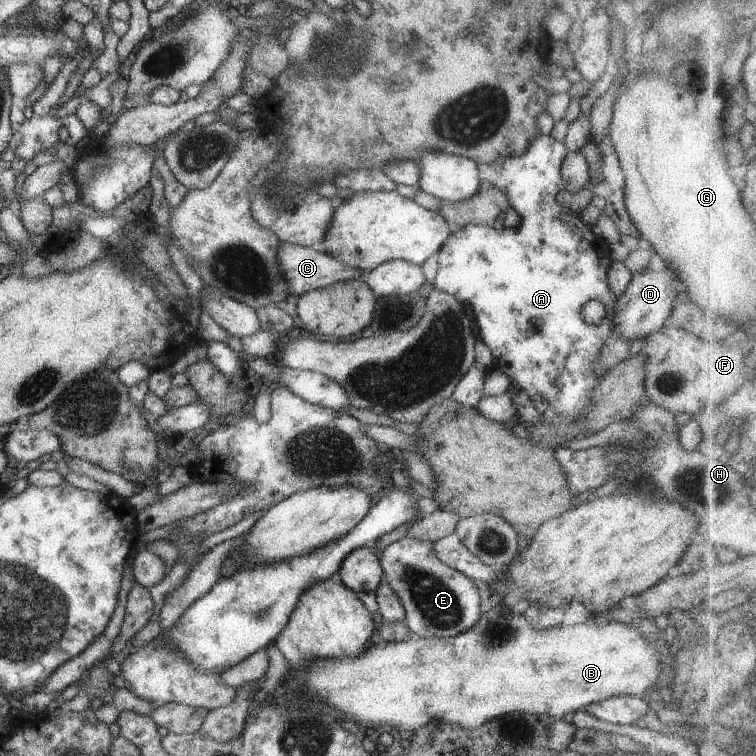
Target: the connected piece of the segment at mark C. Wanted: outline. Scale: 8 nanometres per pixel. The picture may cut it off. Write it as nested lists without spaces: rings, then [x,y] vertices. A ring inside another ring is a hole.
[[[291,243],[281,244],[277,260],[281,265],[285,279],[287,278],[287,284],[293,297],[291,301],[312,290],[322,289],[335,283],[361,279],[364,272],[357,267],[350,267],[346,263],[333,258],[332,255],[320,248],[297,246]]]

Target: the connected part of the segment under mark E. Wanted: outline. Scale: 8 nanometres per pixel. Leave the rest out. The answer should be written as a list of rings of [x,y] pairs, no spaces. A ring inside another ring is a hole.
[[[402,538],[378,554],[378,563],[384,572],[385,584],[398,596],[405,609],[404,623],[412,633],[419,637],[449,638],[468,631],[483,616],[485,603],[478,594],[474,581],[464,574],[445,566],[434,551],[434,542]]]

